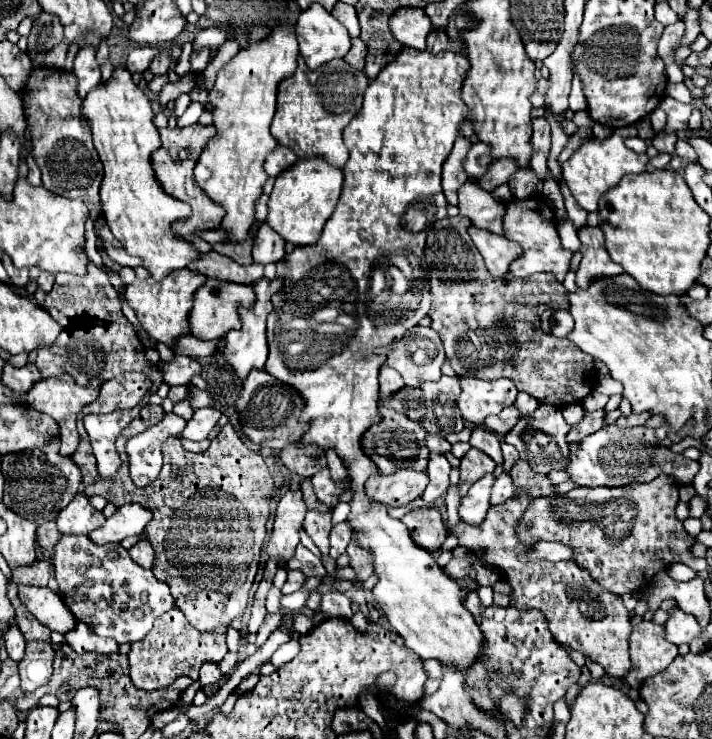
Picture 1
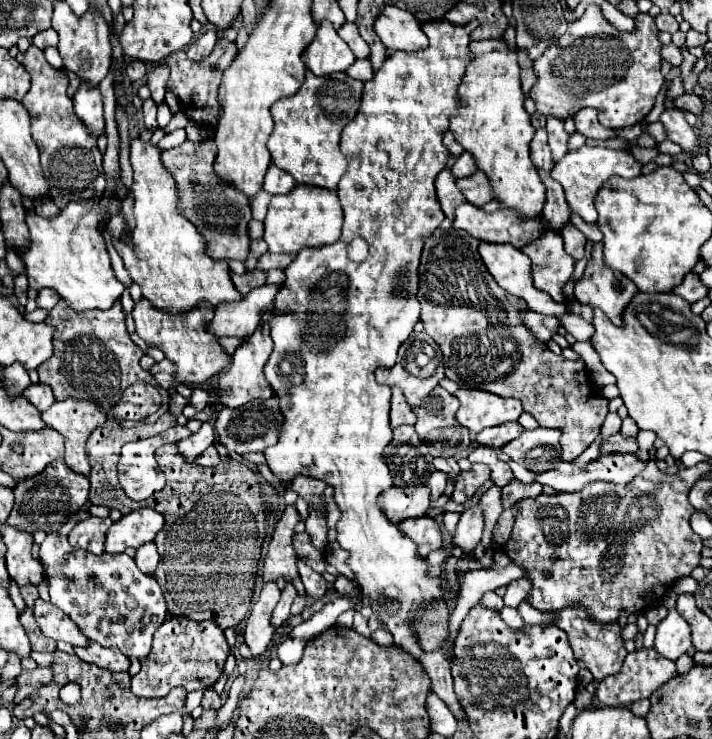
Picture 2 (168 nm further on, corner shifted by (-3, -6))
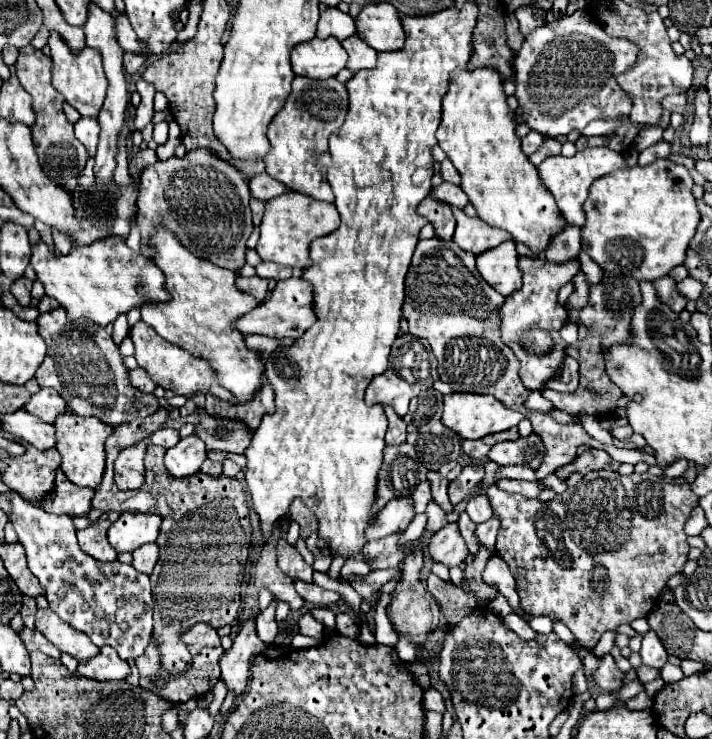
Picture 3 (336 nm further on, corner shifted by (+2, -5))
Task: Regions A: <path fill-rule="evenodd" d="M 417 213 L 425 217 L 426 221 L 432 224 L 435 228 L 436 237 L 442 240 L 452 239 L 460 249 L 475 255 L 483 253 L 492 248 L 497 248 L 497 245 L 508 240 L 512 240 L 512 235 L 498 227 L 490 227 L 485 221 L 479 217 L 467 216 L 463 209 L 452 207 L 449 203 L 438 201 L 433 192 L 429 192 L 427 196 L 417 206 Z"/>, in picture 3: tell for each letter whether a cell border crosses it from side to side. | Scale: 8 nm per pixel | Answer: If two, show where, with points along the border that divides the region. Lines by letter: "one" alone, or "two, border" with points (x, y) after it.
A: two, border (452, 207), (451, 212), (455, 219), (452, 238)

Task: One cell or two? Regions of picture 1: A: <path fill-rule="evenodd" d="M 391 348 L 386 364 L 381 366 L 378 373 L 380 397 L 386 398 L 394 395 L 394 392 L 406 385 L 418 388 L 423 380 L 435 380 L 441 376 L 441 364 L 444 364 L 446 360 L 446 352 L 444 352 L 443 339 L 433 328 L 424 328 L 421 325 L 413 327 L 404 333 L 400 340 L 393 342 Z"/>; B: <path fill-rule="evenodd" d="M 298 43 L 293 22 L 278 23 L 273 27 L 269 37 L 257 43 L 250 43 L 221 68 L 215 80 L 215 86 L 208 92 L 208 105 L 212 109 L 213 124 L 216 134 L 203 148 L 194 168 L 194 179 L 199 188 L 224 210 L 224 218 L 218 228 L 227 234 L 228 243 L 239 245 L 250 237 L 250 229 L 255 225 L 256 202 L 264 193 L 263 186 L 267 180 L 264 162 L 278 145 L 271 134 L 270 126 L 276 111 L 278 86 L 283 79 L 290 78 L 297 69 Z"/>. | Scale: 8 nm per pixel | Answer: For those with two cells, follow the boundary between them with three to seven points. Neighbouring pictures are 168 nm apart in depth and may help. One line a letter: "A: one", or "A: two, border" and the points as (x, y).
A: two, border (386, 364), (390, 365), (398, 373), (405, 385)
B: one

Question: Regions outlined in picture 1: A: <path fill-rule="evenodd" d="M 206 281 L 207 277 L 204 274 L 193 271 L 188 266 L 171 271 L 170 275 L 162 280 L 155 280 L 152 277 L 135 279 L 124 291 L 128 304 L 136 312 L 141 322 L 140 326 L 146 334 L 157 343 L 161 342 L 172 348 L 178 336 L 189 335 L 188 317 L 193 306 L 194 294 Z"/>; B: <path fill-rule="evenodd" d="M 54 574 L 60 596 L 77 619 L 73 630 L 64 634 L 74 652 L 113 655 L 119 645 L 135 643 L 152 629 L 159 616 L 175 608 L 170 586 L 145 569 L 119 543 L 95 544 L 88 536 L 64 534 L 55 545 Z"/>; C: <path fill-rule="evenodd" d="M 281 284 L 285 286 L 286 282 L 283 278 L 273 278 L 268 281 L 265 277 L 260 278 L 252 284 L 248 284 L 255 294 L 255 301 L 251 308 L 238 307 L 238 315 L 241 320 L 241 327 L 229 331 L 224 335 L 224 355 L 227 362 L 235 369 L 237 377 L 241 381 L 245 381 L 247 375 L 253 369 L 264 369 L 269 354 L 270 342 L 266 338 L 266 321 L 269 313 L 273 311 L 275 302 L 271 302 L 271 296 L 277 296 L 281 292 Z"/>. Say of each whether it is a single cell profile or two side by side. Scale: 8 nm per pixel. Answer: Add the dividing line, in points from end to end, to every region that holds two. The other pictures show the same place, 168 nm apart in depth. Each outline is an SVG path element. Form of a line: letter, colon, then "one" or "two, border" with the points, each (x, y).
A: one
B: two, border (78, 621), (83, 621), (97, 635), (112, 638), (118, 645)
C: one

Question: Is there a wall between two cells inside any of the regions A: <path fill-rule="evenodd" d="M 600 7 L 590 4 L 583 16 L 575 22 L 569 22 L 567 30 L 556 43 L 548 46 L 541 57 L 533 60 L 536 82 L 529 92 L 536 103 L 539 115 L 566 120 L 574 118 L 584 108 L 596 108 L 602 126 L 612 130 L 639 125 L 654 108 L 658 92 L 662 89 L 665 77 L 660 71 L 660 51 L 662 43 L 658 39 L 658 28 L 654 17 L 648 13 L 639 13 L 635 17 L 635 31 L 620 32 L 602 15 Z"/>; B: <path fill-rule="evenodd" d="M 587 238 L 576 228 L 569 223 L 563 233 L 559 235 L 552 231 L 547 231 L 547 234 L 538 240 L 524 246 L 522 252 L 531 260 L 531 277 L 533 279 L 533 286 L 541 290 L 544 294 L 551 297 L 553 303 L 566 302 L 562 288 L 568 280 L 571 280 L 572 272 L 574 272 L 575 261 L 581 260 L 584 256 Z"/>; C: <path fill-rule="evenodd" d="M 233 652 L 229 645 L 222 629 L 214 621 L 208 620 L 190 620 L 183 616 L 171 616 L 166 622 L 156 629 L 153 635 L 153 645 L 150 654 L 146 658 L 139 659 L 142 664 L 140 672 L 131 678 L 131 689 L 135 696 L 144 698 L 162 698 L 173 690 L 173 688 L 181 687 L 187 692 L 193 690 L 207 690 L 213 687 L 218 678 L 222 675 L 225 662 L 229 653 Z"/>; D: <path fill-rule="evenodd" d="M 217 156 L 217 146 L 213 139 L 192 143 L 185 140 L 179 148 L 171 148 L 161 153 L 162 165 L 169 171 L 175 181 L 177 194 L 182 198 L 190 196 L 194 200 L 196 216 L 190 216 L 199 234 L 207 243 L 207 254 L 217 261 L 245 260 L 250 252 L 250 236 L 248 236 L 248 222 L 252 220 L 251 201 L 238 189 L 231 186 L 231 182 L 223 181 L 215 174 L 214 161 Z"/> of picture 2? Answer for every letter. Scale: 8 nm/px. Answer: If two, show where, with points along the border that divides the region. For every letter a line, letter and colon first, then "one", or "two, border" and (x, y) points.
A: one
B: two, border (561, 235), (563, 249), (574, 261)
C: one
D: one

